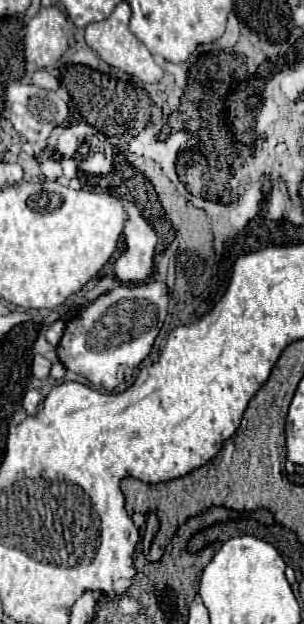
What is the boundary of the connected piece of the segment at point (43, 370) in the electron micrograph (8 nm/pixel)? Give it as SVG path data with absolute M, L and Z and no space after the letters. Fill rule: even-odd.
M35 355L33 357L33 375L37 377L37 379L45 379L47 375L49 375L49 369L51 369L51 361L49 359L45 359L45 357L41 357L41 355Z

